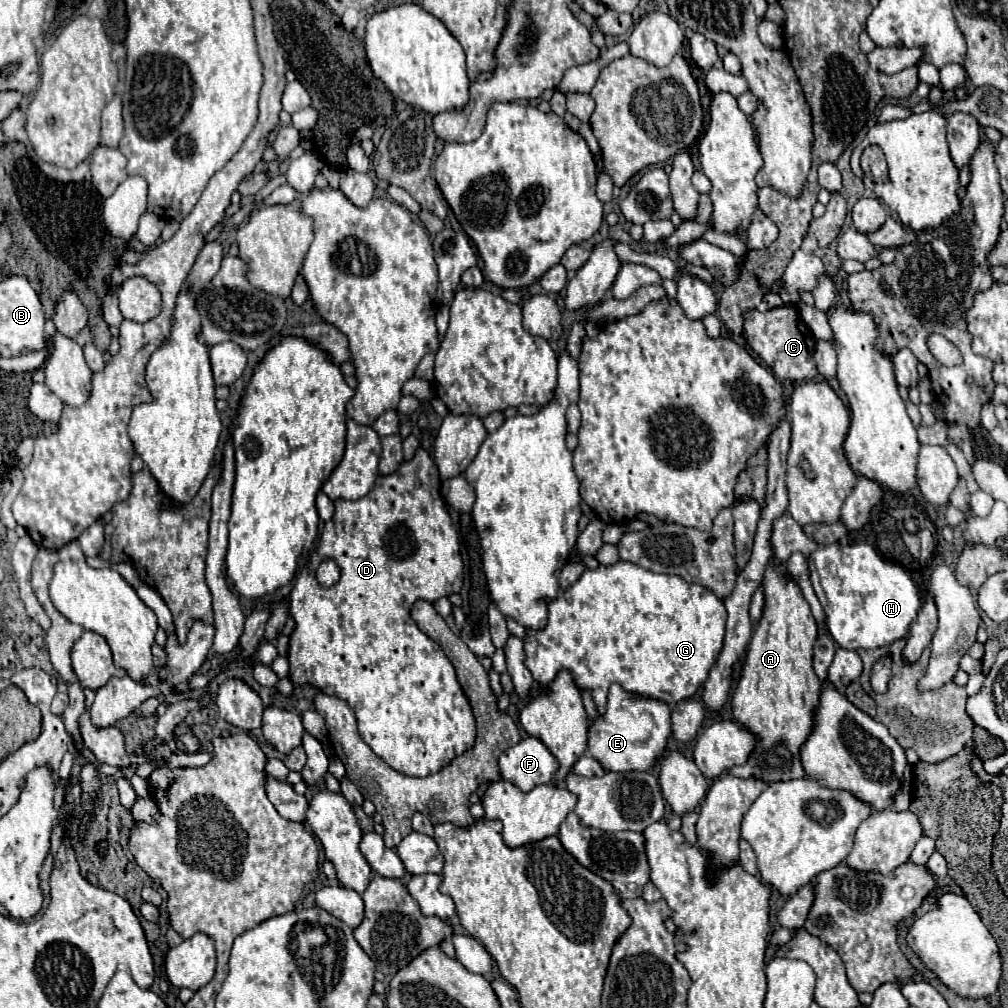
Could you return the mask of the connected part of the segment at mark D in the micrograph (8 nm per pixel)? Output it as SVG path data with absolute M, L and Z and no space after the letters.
M418 448L416 456L410 462L404 462L394 474L378 476L374 490L370 490L370 494L366 494L364 498L354 500L354 502L352 500L336 500L334 504L336 504L336 512L334 512L332 520L328 520L324 524L324 532L322 532L322 538L320 538L320 544L318 544L318 552L312 554L310 566L318 566L324 558L332 558L338 564L338 568L342 570L342 574L340 574L340 582L330 586L330 588L322 588L318 584L316 576L310 576L310 580L308 580L306 574L300 574L294 582L294 588L290 592L290 614L296 620L296 628L290 636L290 650L288 650L290 680L294 684L310 682L326 694L338 696L342 700L352 700L352 710L354 710L356 720L358 720L358 732L360 732L362 740L374 750L376 756L380 756L390 768L394 766L396 772L402 772L406 776L418 776L418 778L430 776L430 774L438 772L440 768L444 768L450 760L454 760L462 752L470 750L474 746L474 738L476 738L474 716L472 716L470 704L466 702L466 696L462 694L462 688L458 686L454 666L450 664L446 654L442 654L442 648L436 642L432 642L426 634L422 634L418 630L418 626L410 626L410 608L416 600L434 602L442 596L450 596L452 592L460 592L460 588L462 588L464 566L462 566L462 558L460 558L460 542L458 542L458 534L452 526L450 514L446 510L444 498L440 496L438 470L434 470L434 462L428 456L428 452Z

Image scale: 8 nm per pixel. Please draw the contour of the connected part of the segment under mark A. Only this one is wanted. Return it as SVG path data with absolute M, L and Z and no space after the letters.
M768 566L762 584L766 592L766 608L752 632L744 668L732 694L732 716L756 736L756 746L748 756L748 762L733 766L730 774L770 784L806 776L798 752L814 730L814 714L822 682L812 670L812 648L818 636L818 626L800 586L784 574L782 566Z

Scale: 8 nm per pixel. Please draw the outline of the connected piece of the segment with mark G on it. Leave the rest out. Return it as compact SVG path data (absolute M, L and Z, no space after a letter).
M616 562L612 566L598 566L596 570L584 570L582 576L576 580L576 584L572 584L570 588L566 590L560 590L558 596L554 600L546 600L546 608L548 608L548 622L542 630L530 630L526 628L526 638L522 638L524 642L524 664L526 668L530 670L530 674L534 676L534 680L548 688L556 674L560 670L568 670L572 674L572 680L576 684L578 690L588 690L594 698L594 704L598 708L598 714L604 714L606 712L606 698L608 698L608 688L616 682L620 684L626 692L630 694L636 694L636 696L642 696L642 698L656 698L656 700L662 700L666 704L676 704L676 702L682 702L686 698L692 698L698 688L704 684L704 680L708 678L708 672L712 670L712 666L716 664L720 652L722 652L722 646L724 646L724 632L726 632L726 608L722 604L722 600L706 590L704 586L700 584L688 584L682 576L674 576L674 574L658 574L658 572L650 572L634 562Z

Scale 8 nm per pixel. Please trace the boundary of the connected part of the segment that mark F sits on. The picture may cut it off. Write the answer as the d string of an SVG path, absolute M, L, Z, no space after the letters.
M524 738L516 746L508 748L500 758L502 780L514 784L522 792L530 792L534 786L550 784L558 770L556 758L538 738Z

